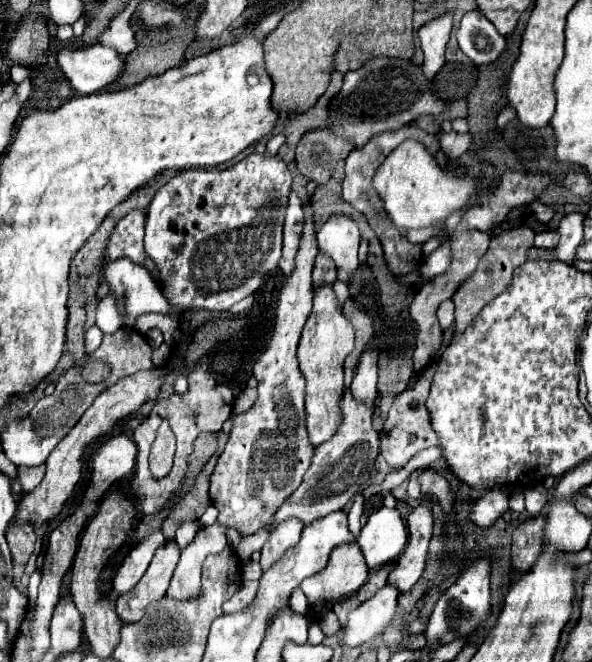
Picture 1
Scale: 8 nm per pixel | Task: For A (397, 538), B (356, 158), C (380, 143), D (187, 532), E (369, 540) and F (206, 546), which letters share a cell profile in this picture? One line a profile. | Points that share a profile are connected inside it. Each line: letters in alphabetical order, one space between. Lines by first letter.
A E
B C
D
F

